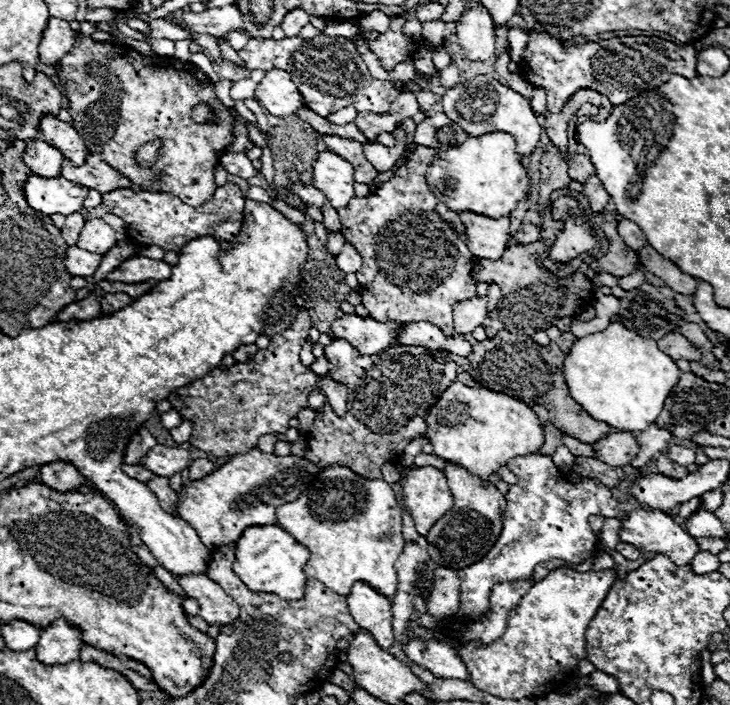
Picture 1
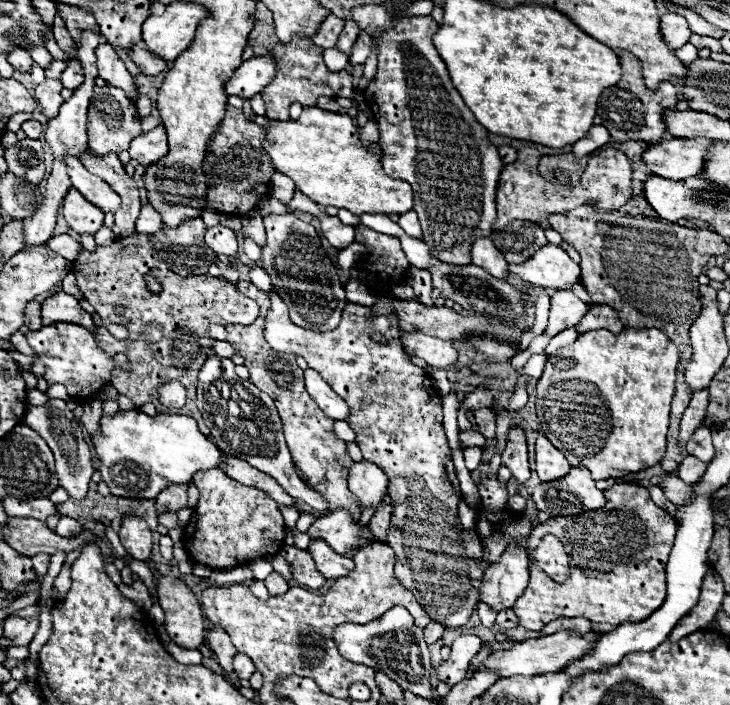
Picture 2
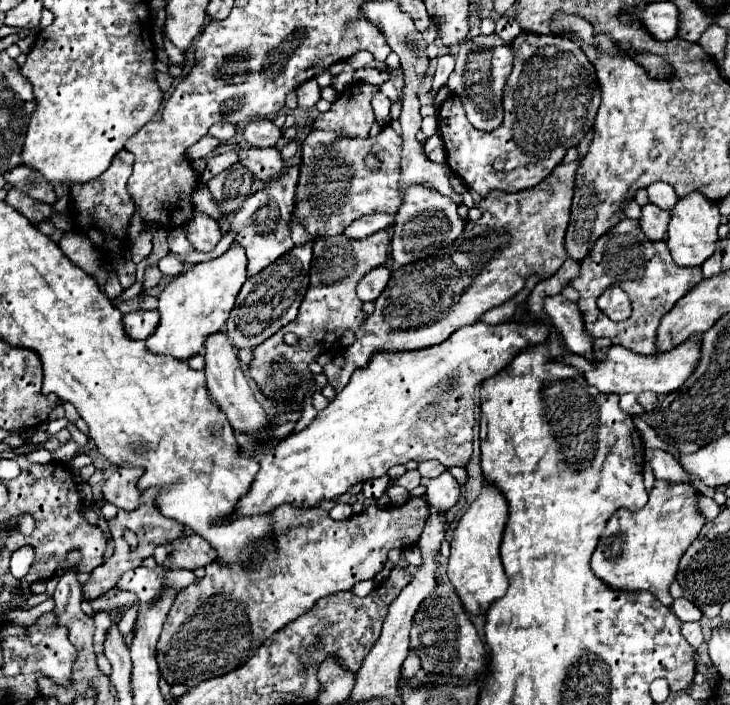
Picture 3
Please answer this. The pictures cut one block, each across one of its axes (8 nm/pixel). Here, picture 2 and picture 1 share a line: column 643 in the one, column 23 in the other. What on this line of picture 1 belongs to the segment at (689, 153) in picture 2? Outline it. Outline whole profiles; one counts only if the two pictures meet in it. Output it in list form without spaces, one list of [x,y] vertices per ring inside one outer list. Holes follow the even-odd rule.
[[[32,140],[26,144],[26,152],[24,152],[22,160],[32,170],[32,174],[36,174],[36,176],[58,178],[60,170],[62,170],[64,156],[58,148],[50,146],[48,142]]]

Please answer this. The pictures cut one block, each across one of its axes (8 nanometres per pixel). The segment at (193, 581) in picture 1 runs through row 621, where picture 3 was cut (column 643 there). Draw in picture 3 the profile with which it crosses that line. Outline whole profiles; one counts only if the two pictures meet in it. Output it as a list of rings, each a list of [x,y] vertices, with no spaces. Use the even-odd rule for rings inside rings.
[[[644,204],[642,206],[642,216],[640,216],[640,228],[646,238],[650,240],[664,240],[664,232],[670,220],[670,212],[662,210],[654,204]]]

